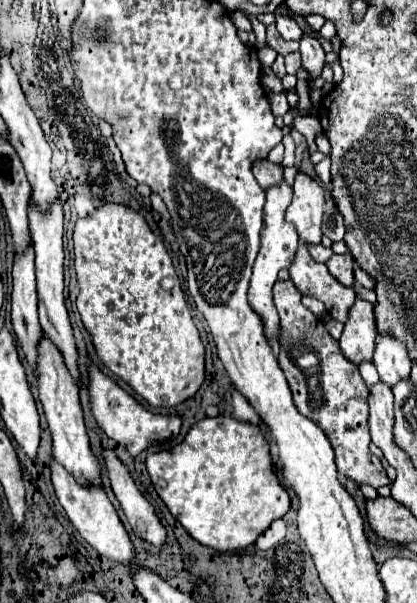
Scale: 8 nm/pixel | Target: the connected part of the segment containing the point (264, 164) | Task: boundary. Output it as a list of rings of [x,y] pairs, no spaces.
[[[262,159],[262,161],[256,161],[254,167],[254,177],[256,181],[264,187],[264,189],[270,189],[272,185],[278,185],[280,181],[284,181],[282,177],[282,167],[280,165],[272,165],[268,159]]]

